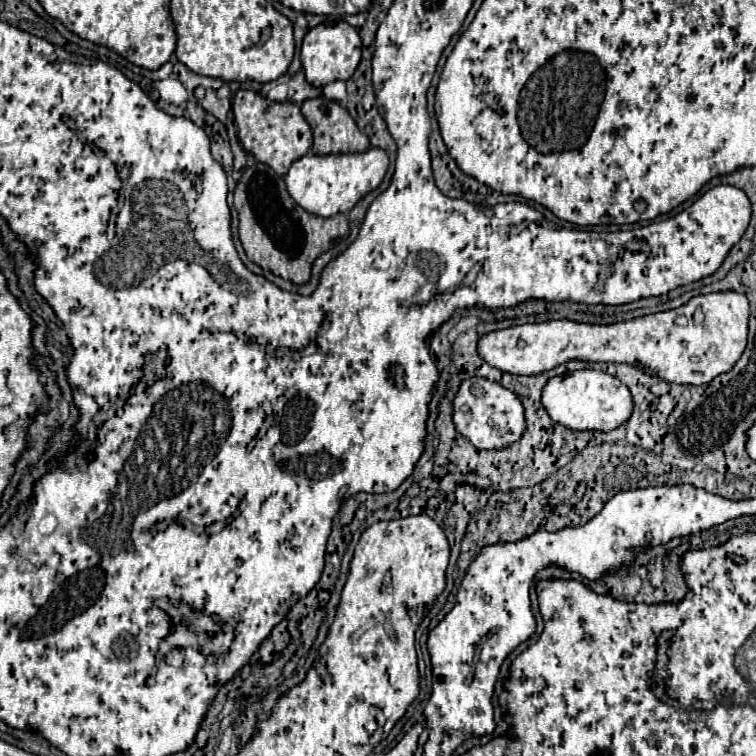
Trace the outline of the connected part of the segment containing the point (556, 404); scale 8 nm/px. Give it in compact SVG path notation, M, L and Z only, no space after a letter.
M574 370L566 376L554 376L542 388L542 406L548 416L570 430L610 432L624 424L632 414L630 390L614 376L598 370Z

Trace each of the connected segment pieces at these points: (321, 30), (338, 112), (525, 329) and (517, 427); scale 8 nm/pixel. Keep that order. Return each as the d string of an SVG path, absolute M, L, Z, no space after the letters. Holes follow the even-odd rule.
M340 20L332 26L328 24L318 24L314 28L308 30L308 34L304 36L302 42L302 68L306 74L306 80L310 80L310 84L322 88L330 82L336 80L348 80L362 56L362 40L358 36L358 30L352 28L348 22Z
M324 96L304 100L302 114L314 132L314 154L346 154L370 148L368 136L358 130L354 118L338 102Z
M720 290L710 294L700 294L690 298L684 306L676 310L656 312L648 316L638 316L626 322L616 324L584 324L574 320L548 320L536 324L522 324L510 326L504 330L494 330L482 334L478 338L478 354L494 368L508 372L508 374L540 374L544 370L552 370L554 366L568 362L572 358L588 360L588 362L626 362L626 364L640 364L648 374L660 376L666 382L676 384L708 384L722 372L728 372L736 360L742 356L746 348L746 334L748 334L748 298L746 294L734 290ZM684 314L688 324L676 326L674 318Z
M482 376L468 378L460 384L458 394L452 402L454 406L454 426L456 430L468 438L476 448L486 448L486 450L500 450L516 442L522 432L526 430L526 420L524 420L524 408L520 404L520 398L514 396L508 388L500 386L498 382L486 380Z

